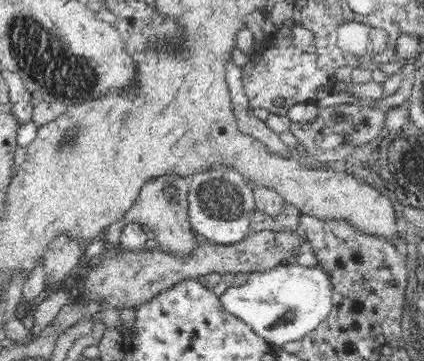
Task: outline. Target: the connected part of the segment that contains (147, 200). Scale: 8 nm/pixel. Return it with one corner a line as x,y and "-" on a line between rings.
176,176
152,179
136,199
136,206
123,217
122,222
124,222
124,226
137,223
145,229
151,230
155,234
158,250
172,253
183,259
192,258
197,253
198,242
202,241
202,238
195,232
190,215
188,215
188,208
190,208
188,193
188,179
180,179

